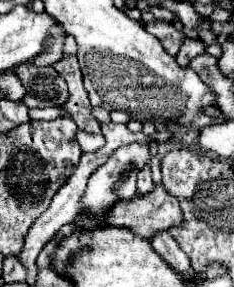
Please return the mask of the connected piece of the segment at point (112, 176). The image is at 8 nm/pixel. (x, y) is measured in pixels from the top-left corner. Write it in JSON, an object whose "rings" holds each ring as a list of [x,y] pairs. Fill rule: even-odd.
{"rings":[[[132,143],[126,147],[120,147],[118,151],[114,151],[114,155],[106,161],[106,165],[98,167],[90,179],[88,179],[88,187],[86,193],[82,197],[84,203],[84,213],[80,213],[76,217],[76,225],[84,227],[84,229],[94,229],[94,227],[102,227],[104,225],[104,211],[108,207],[112,207],[118,199],[132,199],[136,195],[136,175],[144,169],[146,161],[150,161],[150,145],[140,145],[140,143]]]}

